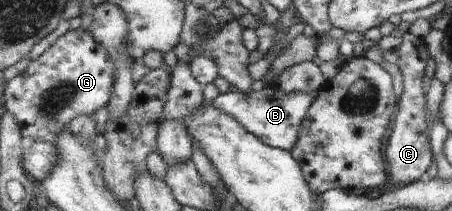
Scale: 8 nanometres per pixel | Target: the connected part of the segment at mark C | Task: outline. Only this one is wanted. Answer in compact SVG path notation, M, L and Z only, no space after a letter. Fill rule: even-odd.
M407 31L401 35L399 46L393 50L398 56L395 65L402 76L402 92L398 101L398 113L391 122L391 133L388 133L385 151L391 177L390 185L402 186L424 179L425 171L433 161L429 147L429 128L425 121L426 99L421 89L423 68L429 59L425 46L424 38Z

